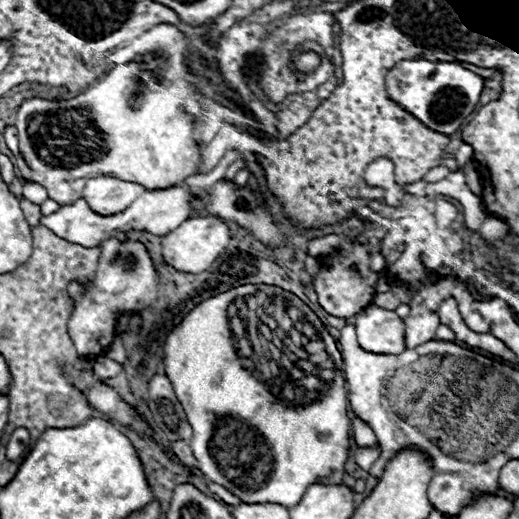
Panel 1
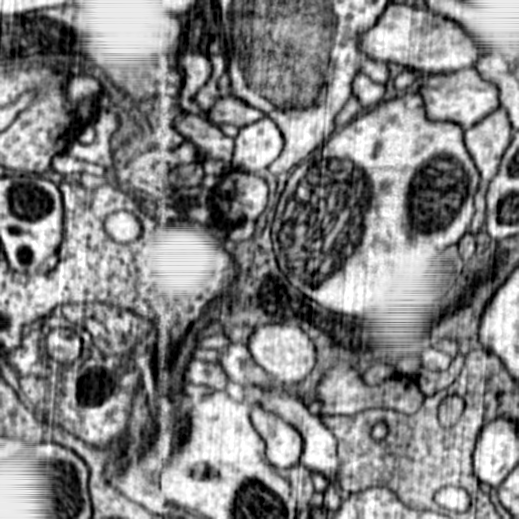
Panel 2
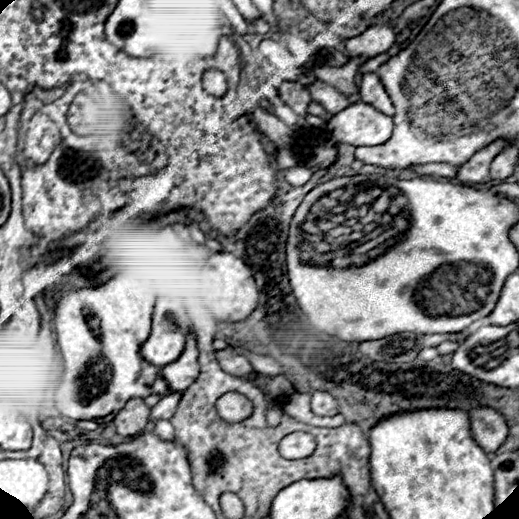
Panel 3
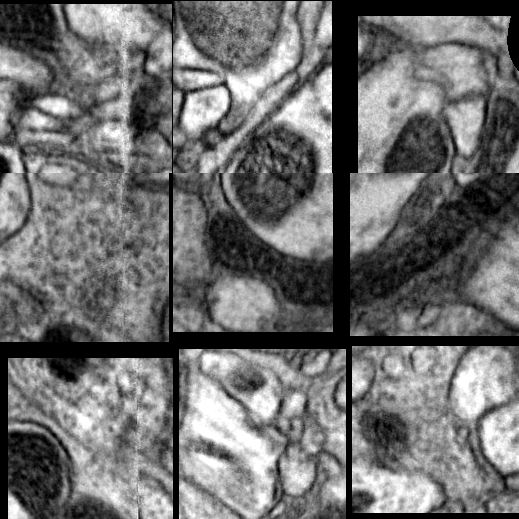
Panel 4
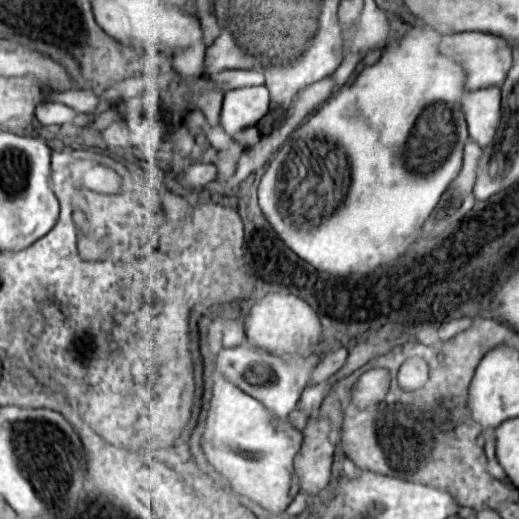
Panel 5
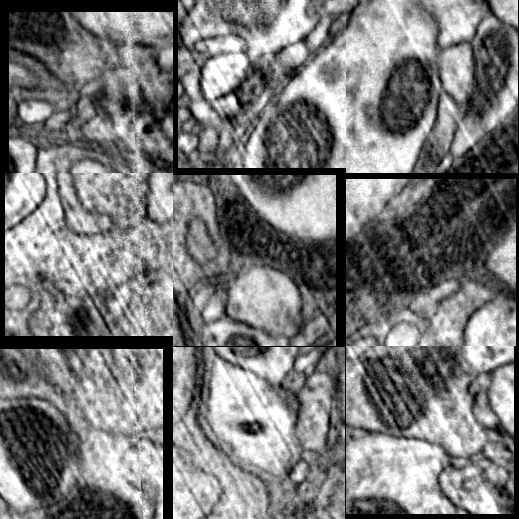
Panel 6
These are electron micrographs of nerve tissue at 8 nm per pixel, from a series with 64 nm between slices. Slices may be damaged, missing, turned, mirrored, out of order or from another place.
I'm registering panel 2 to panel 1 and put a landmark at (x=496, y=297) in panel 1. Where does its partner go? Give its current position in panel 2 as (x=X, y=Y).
(x=170, y=61)

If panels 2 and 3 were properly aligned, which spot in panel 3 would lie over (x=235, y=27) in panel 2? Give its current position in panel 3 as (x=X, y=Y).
(x=437, y=30)

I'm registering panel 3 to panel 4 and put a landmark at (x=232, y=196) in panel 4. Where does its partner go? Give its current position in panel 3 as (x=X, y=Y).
(x=302, y=211)

